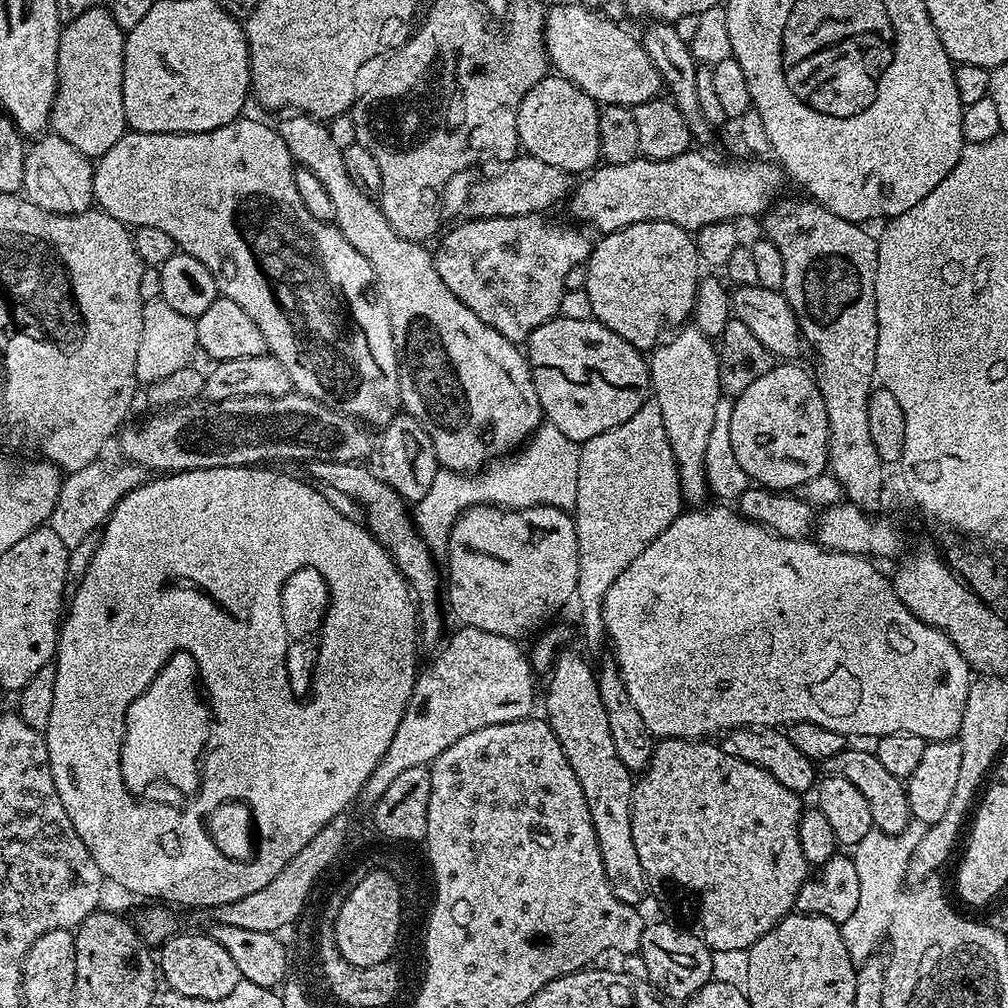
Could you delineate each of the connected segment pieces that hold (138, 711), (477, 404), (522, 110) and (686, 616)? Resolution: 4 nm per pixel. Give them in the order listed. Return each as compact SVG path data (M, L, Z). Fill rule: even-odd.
M175 652L162 666L162 670L150 682L150 686L140 693L138 698L134 698L131 706L124 709L124 737L122 738L122 750L120 751L120 765L122 766L122 778L126 782L128 791L133 794L141 794L147 790L151 784L156 784L159 780L165 780L172 788L181 788L184 792L192 792L201 787L202 784L202 757L208 746L208 734L210 731L210 708L202 695L202 684L200 671L194 662L194 658L188 652Z
M303 114L285 116L288 117L278 124L278 131L293 161L299 167L310 170L310 174L326 186L326 194L330 194L330 203L334 206L336 227L346 242L350 242L350 246L354 246L354 250L370 262L379 299L390 318L390 334L398 358L400 402L403 411L414 417L426 434L430 434L437 465L451 472L478 473L485 466L515 453L542 424L538 390L534 390L527 355L521 349L519 352L513 341L502 338L496 330L486 326L486 322L482 322L461 300L454 298L454 294L450 294L446 284L438 278L433 253L429 249L427 252L423 243L397 234L379 203L350 182L350 174L346 174L344 149L334 146L334 138L330 138L325 121Z
M543 76L518 106L518 138L525 153L569 174L587 174L600 160L600 108L582 89L564 76Z
M700 506L695 510L681 511L677 519L672 521L670 526L666 527L666 530L663 530L662 534L658 535L658 538L654 538L654 542L650 542L650 546L647 546L646 550L643 550L642 554L639 554L638 558L634 559L634 562L630 563L630 566L627 566L626 570L623 570L622 574L614 579L614 584L606 590L604 622L607 639L610 641L610 644L616 647L614 659L620 667L626 692L630 694L630 702L634 702L634 706L638 706L638 714L642 714L642 722L646 722L646 726L653 737L666 740L699 740L701 738L715 737L712 736L715 732L720 732L719 734L727 733L733 728L779 729L781 726L797 724L798 722L810 722L814 726L822 726L826 730L838 730L838 734L849 738L855 738L855 736L879 738L886 734L918 734L918 738L935 742L959 737L960 727L962 726L962 714L966 710L966 698L974 679L974 673L969 668L966 658L962 658L958 646L954 646L954 642L950 642L950 638L946 638L946 634L942 634L937 628L932 628L926 622L922 622L906 606L902 606L898 594L892 589L891 579L887 575L883 576L872 565L875 563L869 557L855 556L849 552L832 552L828 548L822 547L821 544L816 543L815 539L812 538L806 540L787 540L779 536L778 533L771 532L769 528L763 528L761 524L755 524L753 520L745 520L739 511L732 509L731 512L728 509L731 507L728 506L720 506L724 508L716 508L713 512L704 507Z

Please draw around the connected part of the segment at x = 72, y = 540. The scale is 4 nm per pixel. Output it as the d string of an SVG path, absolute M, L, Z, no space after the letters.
M97 460L63 477L48 526L69 550L78 546L83 538L93 535L107 521L114 506L126 494L132 493L138 486L148 484L156 477L154 470L141 464L122 462L120 466L114 466L103 462Z

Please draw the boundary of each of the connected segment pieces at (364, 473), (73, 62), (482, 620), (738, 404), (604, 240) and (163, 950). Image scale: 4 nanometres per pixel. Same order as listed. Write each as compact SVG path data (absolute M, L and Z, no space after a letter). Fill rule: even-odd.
M314 460L307 465L307 475L317 485L324 488L342 490L360 503L366 527L373 538L392 556L392 561L404 575L404 580L412 590L414 603L418 609L418 632L428 640L439 641L440 604L442 600L442 576L436 573L434 554L429 551L424 539L416 529L409 505L385 480L381 480L375 471L372 472L363 463L334 462L333 460Z
M107 7L91 8L78 14L63 25L58 42L56 63L56 97L52 103L50 128L70 146L74 146L86 157L99 158L122 138L126 131L124 103L122 102L122 74L124 73L124 37L126 32L119 28Z
M483 504L469 508L461 513L450 530L446 559L446 604L448 600L453 614L465 628L477 628L513 638L528 636L536 631L539 633L549 623L547 620L555 612L562 611L568 599L570 602L576 595L578 537L575 522L567 511L549 505L502 508Z
M780 362L766 374L762 374L762 378L758 378L751 386L746 386L746 390L742 390L742 394L735 397L733 403L733 414L730 417L730 441L739 465L748 475L749 481L755 482L757 485L777 490L794 490L809 478L825 475L828 467L828 423L826 422L824 395L818 390L813 373L809 369L807 372L806 369L799 368L796 362Z
M638 222L601 235L599 239L586 261L588 277L584 289L590 294L592 315L636 348L651 350L661 343L665 333L683 325L692 315L696 287L702 279L702 265L693 233L682 226L674 226L674 222Z
M184 932L171 936L158 948L158 972L168 983L167 987L178 994L186 994L186 998L202 998L217 1000L226 998L234 986L241 982L238 966L234 966L234 958L214 942L211 935L199 936L196 932Z

